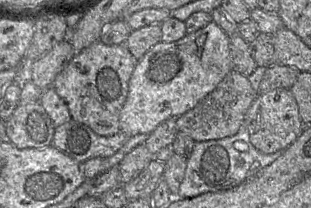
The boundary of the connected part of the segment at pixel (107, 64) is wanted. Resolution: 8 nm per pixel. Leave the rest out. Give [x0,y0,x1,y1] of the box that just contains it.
[52,40,137,136]

